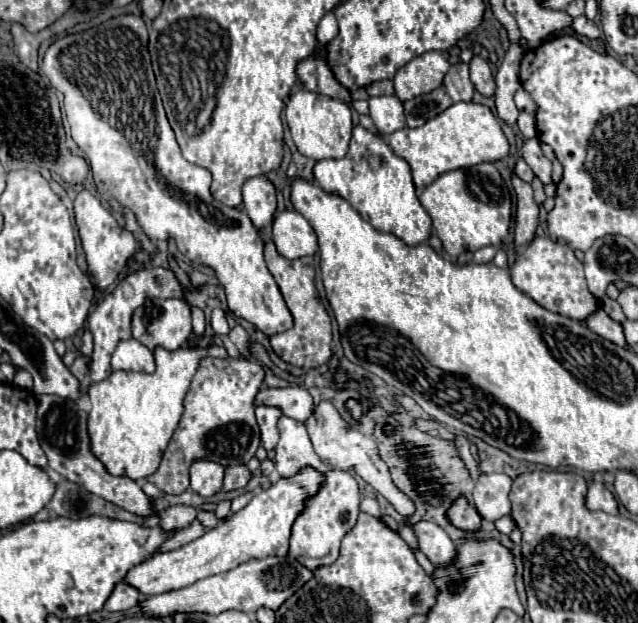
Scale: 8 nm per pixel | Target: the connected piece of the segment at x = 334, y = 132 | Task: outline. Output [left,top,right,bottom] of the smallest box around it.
[285,89,351,159]

